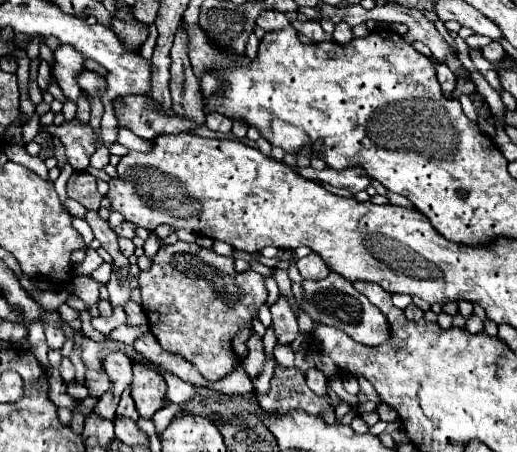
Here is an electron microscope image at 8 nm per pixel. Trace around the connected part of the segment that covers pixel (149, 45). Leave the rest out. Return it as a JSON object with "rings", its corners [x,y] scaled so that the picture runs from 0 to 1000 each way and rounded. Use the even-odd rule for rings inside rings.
{"rings":[[[298,51],[282,53],[288,64],[288,82],[284,91],[275,100],[269,117],[286,135],[292,135],[292,126],[302,100],[302,86],[306,82],[304,62]]]}

